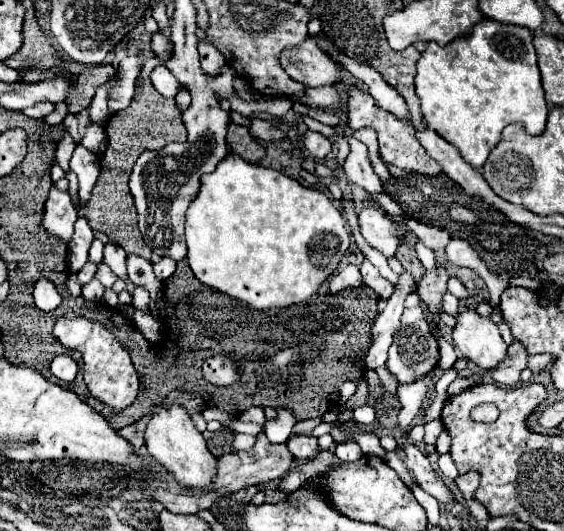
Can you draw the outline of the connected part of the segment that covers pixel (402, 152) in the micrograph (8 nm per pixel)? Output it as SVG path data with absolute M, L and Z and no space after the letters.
M349 87L347 95L349 95L349 101L347 101L347 109L349 109L347 125L349 125L349 129L355 131L355 129L365 127L365 125L373 127L379 133L379 157L385 163L391 163L399 169L407 169L407 171L413 171L419 175L439 175L441 173L441 165L427 155L423 145L415 137L415 129L409 127L409 123L397 119L391 111L381 109L369 93L365 93L357 87Z

